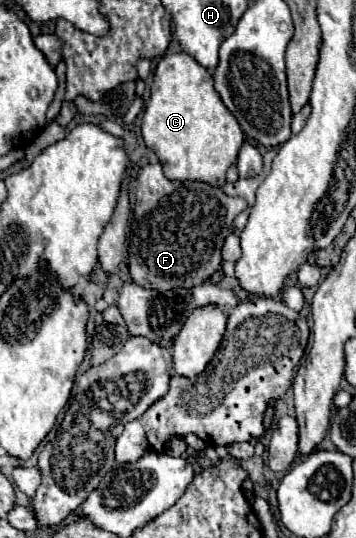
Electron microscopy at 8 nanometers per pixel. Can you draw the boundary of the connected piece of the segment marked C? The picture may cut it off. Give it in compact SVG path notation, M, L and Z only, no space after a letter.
M166 54L154 70L150 100L142 116L142 138L158 156L166 178L200 180L212 186L226 182L226 170L238 158L244 134L214 92L214 80L190 54Z

